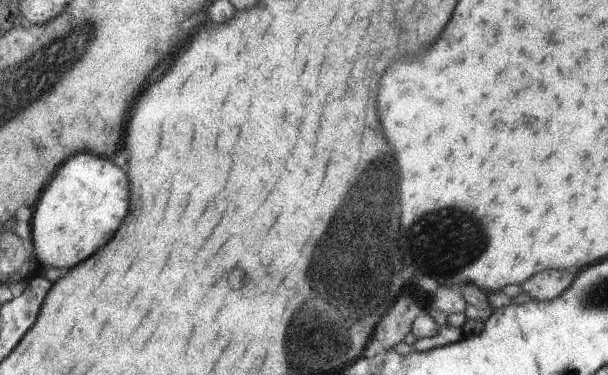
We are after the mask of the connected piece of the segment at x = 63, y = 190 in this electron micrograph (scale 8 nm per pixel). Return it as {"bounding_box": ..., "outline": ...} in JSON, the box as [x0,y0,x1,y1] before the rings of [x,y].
{"bounding_box":[32,154,130,270],"outline":[[[76,154],[60,176],[48,184],[44,200],[36,204],[32,218],[32,236],[36,252],[44,269],[70,270],[102,248],[130,210],[130,180],[124,170],[106,158],[92,154]]]}

